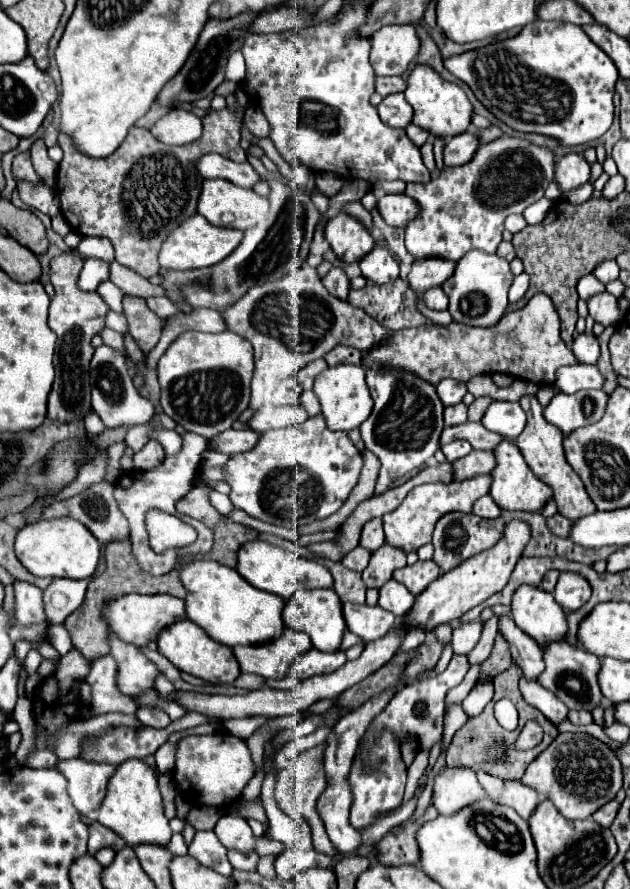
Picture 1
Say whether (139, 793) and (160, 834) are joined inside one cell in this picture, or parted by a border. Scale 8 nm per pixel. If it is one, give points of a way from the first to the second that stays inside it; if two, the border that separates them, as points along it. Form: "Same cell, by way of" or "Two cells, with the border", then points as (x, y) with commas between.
Same cell, by way of (152, 813)

